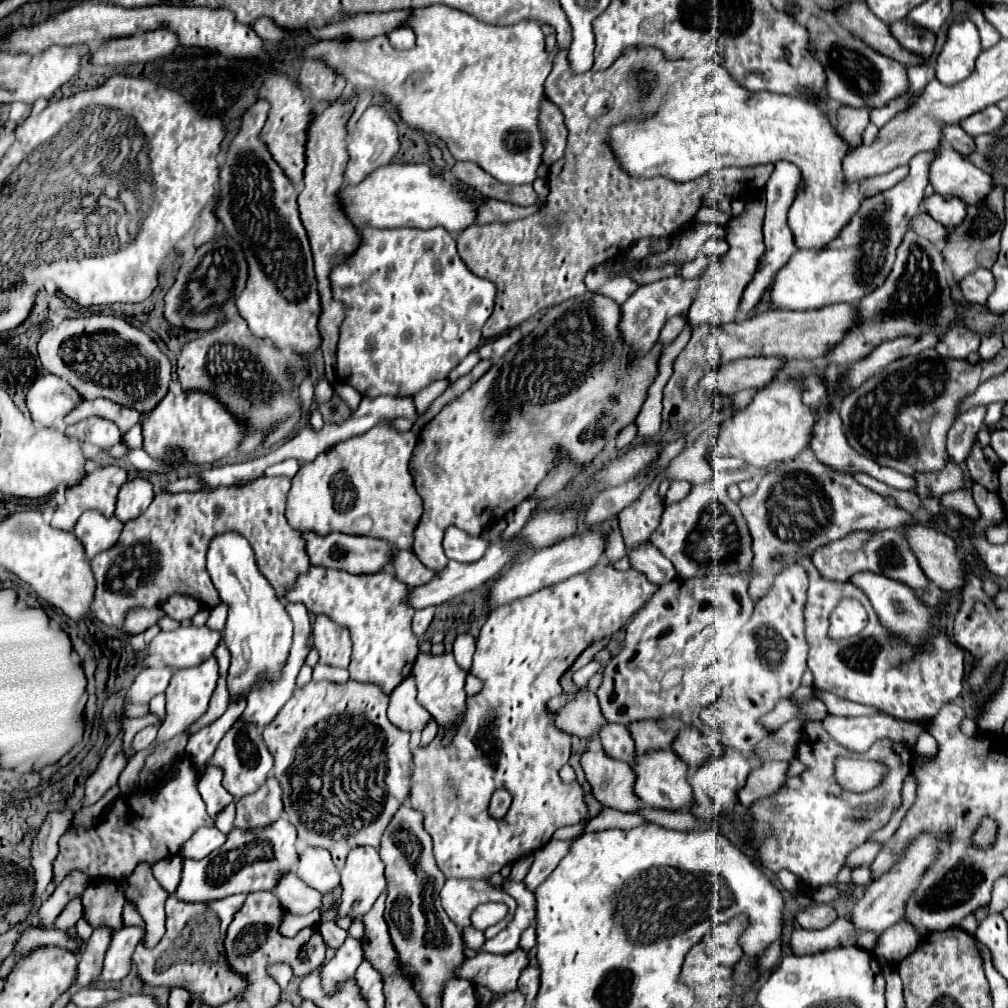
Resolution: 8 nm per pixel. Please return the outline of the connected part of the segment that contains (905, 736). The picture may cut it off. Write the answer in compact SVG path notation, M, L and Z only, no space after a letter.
M876 713L872 717L834 717L828 715L822 719L824 729L830 737L850 749L850 751L868 751L870 745L878 739L892 739L893 742L915 745L918 735L925 730L923 723L898 721L884 713Z

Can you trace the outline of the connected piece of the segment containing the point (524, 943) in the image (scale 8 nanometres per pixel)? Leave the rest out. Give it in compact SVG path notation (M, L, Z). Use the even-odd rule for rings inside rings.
M530 925L530 927L522 933L520 947L522 947L524 951L530 951L534 945L536 945L536 927L534 927L534 925Z

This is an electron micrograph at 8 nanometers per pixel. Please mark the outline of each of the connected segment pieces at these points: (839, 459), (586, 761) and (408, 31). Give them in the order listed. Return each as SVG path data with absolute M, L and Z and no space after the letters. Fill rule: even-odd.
M826 411L826 415L822 415L822 419L818 421L818 427L814 427L814 439L812 439L812 451L816 453L818 461L822 461L824 465L832 467L834 471L840 471L840 473L866 473L890 487L896 487L896 489L904 489L904 491L914 491L916 487L916 479L914 477L908 477L908 475L902 475L890 467L882 467L878 465L876 461L870 461L866 455L860 455L858 451L854 451L848 441L846 441L846 435L844 435L844 429L842 429L842 421L840 421L840 415L834 411Z
M586 751L582 755L582 769L598 803L626 813L640 809L640 799L634 793L634 771L628 763L610 759L604 751Z
M400 27L400 29L396 29L396 31L392 31L388 35L388 39L390 39L390 45L394 49L412 49L414 43L416 43L416 35L414 35L412 27Z

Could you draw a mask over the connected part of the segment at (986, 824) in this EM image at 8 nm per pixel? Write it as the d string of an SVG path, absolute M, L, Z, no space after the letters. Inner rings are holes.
M984 817L978 825L978 829L972 835L972 845L978 849L988 849L996 843L996 821L992 817Z

